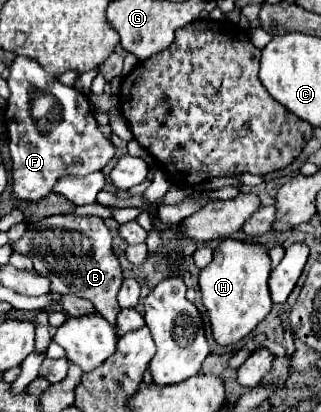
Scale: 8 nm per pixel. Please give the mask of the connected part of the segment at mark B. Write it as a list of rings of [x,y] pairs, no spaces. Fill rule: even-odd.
[[[76,214],[44,218],[36,226],[28,226],[24,238],[16,242],[16,252],[32,256],[34,270],[52,278],[52,292],[88,298],[98,314],[116,326],[116,314],[120,312],[116,294],[122,284],[122,268],[112,250],[112,234],[102,218]]]

